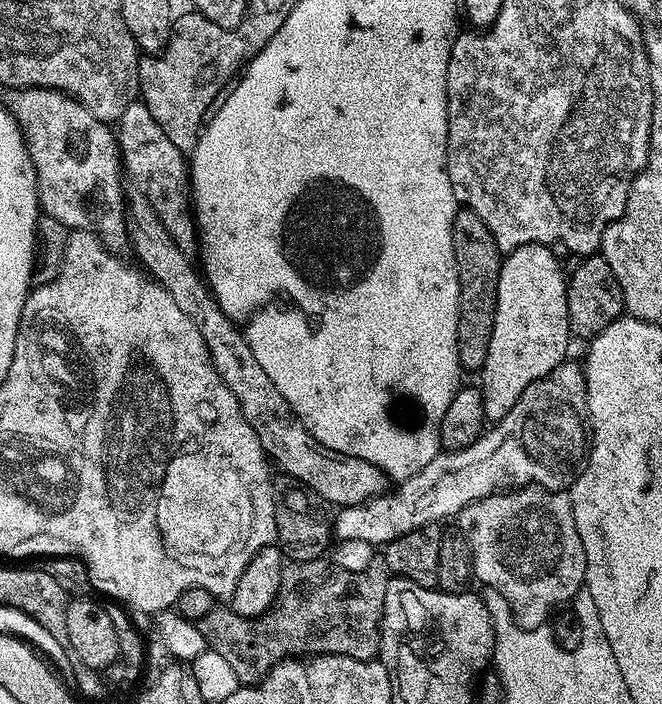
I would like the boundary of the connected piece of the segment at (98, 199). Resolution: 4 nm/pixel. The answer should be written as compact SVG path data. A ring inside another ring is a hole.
M14 88L5 93L2 96L3 103L7 104L12 117L18 122L34 162L43 215L58 218L58 222L62 222L69 230L95 232L96 237L111 252L123 253L123 248L129 247L129 238L125 224L126 180L122 175L117 133L113 129L111 132L108 129L111 127L105 121L94 118L94 114L79 104L76 97L59 92L56 88Z

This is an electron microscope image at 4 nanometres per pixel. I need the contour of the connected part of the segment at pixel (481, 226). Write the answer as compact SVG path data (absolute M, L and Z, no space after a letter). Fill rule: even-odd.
M461 207L456 213L452 223L452 241L454 242L454 254L458 266L458 282L460 293L458 294L458 362L461 369L479 373L486 362L486 354L490 354L490 334L494 334L494 314L498 306L498 278L500 277L500 265L502 253L494 242L490 230L486 230L486 222L478 218L470 209Z

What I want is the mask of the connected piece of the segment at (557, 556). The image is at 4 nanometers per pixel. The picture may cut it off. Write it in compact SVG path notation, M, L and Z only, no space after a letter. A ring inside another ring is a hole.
M520 486L515 490L501 490L494 496L487 496L481 500L475 500L465 506L458 517L458 530L466 538L466 542L472 551L472 570L475 579L483 586L494 586L506 602L510 602L510 610L516 612L519 621L525 625L535 625L537 621L544 619L544 612L555 608L565 607L569 602L575 601L576 593L584 587L584 575L586 574L586 550L582 546L582 538L578 534L578 526L572 509L572 497L567 491L549 492L546 488L535 486Z

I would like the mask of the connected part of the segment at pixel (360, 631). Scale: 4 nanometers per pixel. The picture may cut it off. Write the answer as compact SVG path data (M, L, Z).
M321 558L318 560L298 560L295 562L285 563L284 573L282 574L282 586L280 593L276 596L276 601L272 603L271 608L267 612L263 612L261 616L240 616L237 612L232 611L231 607L213 606L201 620L195 621L198 630L202 630L202 638L207 647L213 648L218 654L222 654L222 658L226 658L226 662L234 669L234 674L238 674L241 685L255 686L267 676L276 664L280 664L283 660L291 660L293 658L311 658L313 656L349 656L355 660L375 660L382 652L382 633L380 623L382 622L382 614L384 613L384 603L386 602L386 586L390 579L388 567L385 566L383 559L377 558L370 562L370 566L366 566L366 570L355 572L354 570L342 570L342 566L332 563L331 559Z

